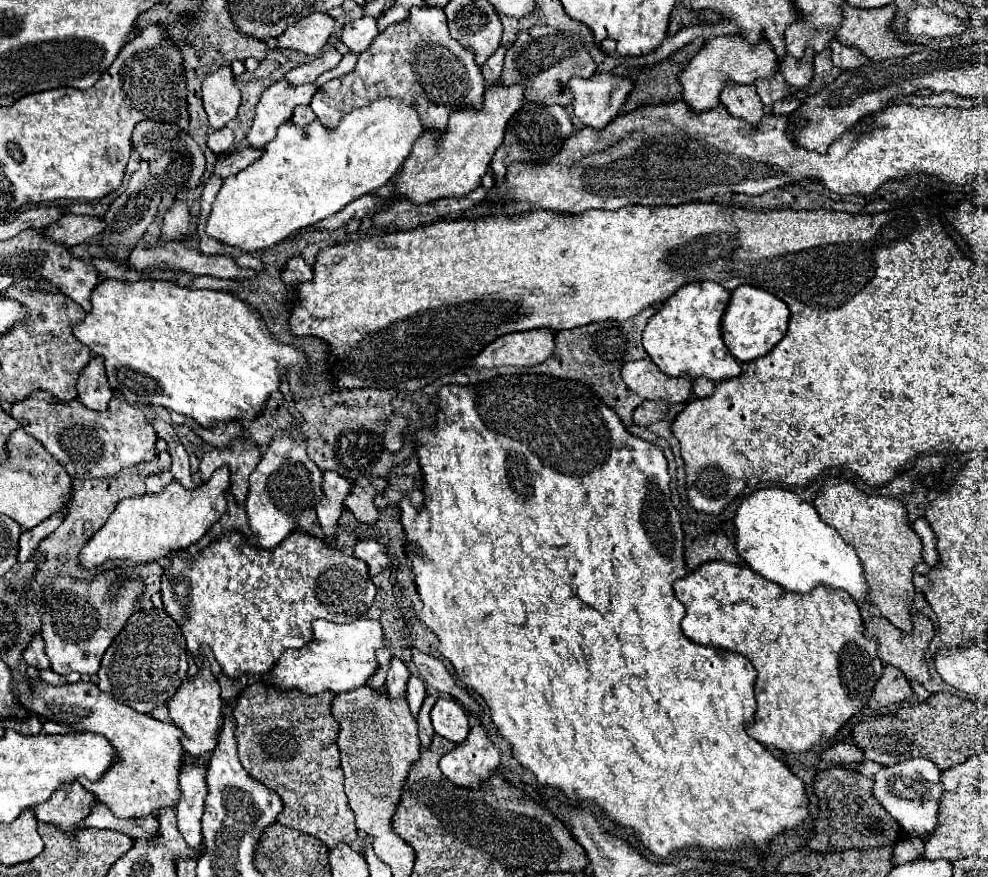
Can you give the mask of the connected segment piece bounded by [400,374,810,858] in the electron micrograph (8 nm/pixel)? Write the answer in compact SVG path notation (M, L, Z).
M526 374L526 376L498 376L492 382L484 382L474 386L442 386L436 398L440 412L436 414L436 428L434 430L420 430L416 432L416 440L418 440L418 448L416 454L420 458L420 468L424 474L424 482L426 488L422 488L424 492L424 506L422 510L416 510L414 506L410 506L408 498L402 498L400 502L400 510L402 510L402 526L406 528L406 556L412 562L412 572L414 572L414 582L420 594L420 600L424 602L424 608L420 612L420 622L440 640L440 654L452 662L452 666L456 668L460 680L464 682L464 686L468 690L478 692L486 706L490 708L490 716L492 716L492 724L494 728L500 732L500 736L510 742L512 746L512 756L516 758L516 762L530 770L538 784L542 788L556 788L560 792L564 792L566 798L570 798L576 804L582 802L594 802L608 820L612 820L618 826L630 828L632 836L640 840L642 846L646 846L656 858L668 858L670 854L678 852L678 850L696 850L700 848L702 852L712 852L712 850L724 850L724 852L736 852L740 846L754 846L762 858L768 856L770 852L770 842L784 834L786 830L796 830L804 824L804 820L808 818L810 810L808 810L808 796L806 796L806 788L804 782L794 776L790 772L790 768L780 762L772 752L768 752L762 744L758 744L754 738L750 738L746 734L746 726L754 722L754 712L756 712L756 700L754 700L754 680L756 680L756 670L754 666L746 660L746 656L742 654L732 654L726 650L716 650L710 646L700 646L694 644L692 640L688 640L682 630L680 630L680 622L684 618L684 606L676 600L672 584L680 578L684 578L686 572L686 562L684 562L684 532L680 528L680 516L674 510L672 502L670 502L670 490L668 490L668 464L666 458L662 454L662 450L658 450L658 446L644 442L632 434L626 432L626 428L622 426L620 418L616 416L616 412L612 412L612 408L608 410L608 406L600 404L600 400L596 400L596 396L592 396L592 392L580 384L580 382L572 382L572 380L560 380L560 378L552 378L552 376L538 376L538 374Z

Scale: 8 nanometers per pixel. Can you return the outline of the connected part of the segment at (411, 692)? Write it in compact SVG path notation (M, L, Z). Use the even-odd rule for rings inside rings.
M410 676L408 690L406 690L406 700L410 704L412 716L416 716L420 712L420 706L424 702L424 698L426 698L426 686L424 686L424 682L420 678L416 678L416 676Z

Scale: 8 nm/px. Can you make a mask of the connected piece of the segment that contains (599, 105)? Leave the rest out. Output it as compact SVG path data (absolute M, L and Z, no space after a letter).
M610 72L604 74L594 74L590 78L572 78L570 80L570 90L574 94L574 116L582 122L582 126L592 128L592 130L604 130L616 116L620 106L626 100L626 94L632 90L632 82L626 78L618 78Z

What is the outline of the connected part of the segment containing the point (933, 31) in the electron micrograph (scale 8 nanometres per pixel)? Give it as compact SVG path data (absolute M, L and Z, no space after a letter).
M914 8L910 12L906 12L908 24L906 30L908 34L916 36L916 38L944 38L944 36L952 36L952 34L960 34L966 28L970 28L970 24L966 20L958 20L956 16L944 14L938 8Z

